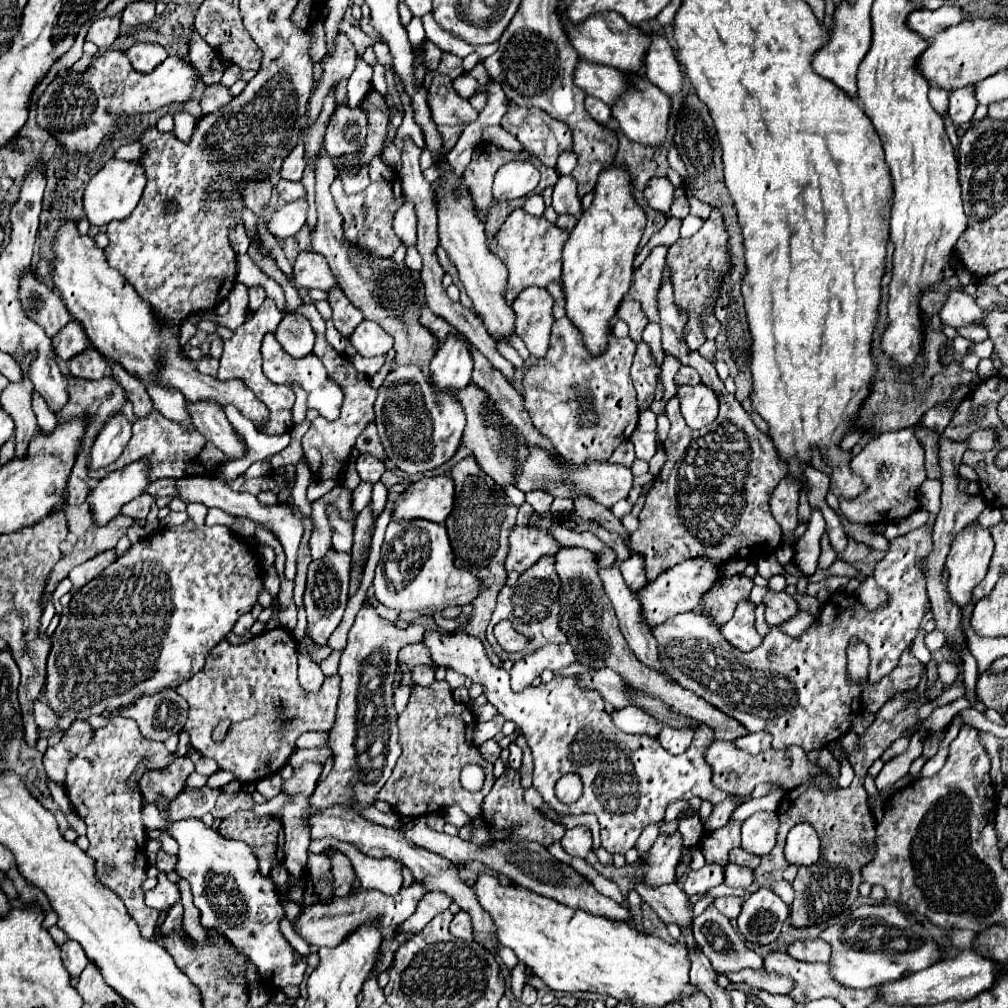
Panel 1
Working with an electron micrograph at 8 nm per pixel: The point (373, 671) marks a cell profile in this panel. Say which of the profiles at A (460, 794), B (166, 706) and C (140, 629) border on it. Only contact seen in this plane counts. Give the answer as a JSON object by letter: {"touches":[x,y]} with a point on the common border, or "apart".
{"A":{"touches":[397,759]},"B":"apart","C":"apart"}

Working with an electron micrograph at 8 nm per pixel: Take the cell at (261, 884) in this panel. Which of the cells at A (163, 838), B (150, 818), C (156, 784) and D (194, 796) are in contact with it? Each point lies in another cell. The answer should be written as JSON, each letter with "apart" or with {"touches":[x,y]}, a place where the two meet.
{"A":{"touches":[175,840]},"B":{"touches":[160,814]},"C":{"touches":[161,796]},"D":{"touches":[180,818]}}

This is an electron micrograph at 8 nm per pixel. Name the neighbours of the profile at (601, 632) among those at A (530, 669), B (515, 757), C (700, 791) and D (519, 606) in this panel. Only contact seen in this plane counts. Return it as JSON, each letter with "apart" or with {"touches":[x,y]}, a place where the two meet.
{"A":{"touches":[575,651]},"B":"apart","C":{"touches":[710,727]},"D":{"touches":[560,601]}}

